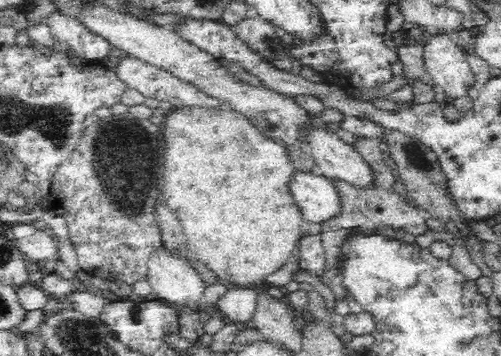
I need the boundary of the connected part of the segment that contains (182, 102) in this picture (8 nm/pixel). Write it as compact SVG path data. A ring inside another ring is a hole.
M125 57L117 60L119 60L119 64L113 66L117 72L117 77L121 78L121 81L125 81L129 89L138 91L145 98L153 97L161 104L170 104L172 107L177 107L177 109L197 106L209 106L209 108L213 109L222 108L222 106L229 107L227 103L217 98L207 96L205 92L201 92L201 90L196 88L193 84L183 82L183 80L173 76L171 72L167 72L167 70L162 70L161 68L157 68L157 66L146 64L134 57Z

